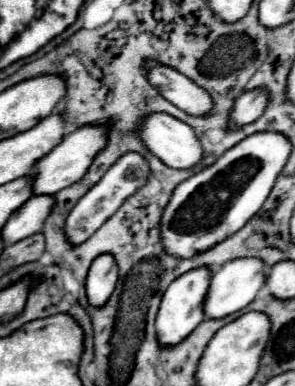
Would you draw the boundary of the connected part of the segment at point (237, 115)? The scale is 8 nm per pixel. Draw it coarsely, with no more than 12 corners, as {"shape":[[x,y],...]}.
{"shape":[[262,90],[244,92],[234,100],[230,128],[260,118],[268,96]]}

